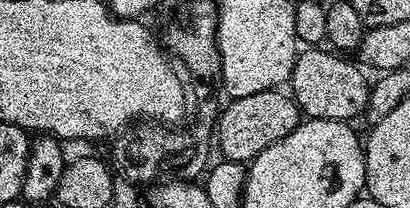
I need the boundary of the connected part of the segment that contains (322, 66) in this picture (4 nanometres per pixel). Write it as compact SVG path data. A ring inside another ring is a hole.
M322 49L299 50L298 60L288 80L289 90L294 102L298 104L299 112L312 119L354 121L357 115L361 116L365 112L366 102L370 99L372 83L369 78L366 80L367 72L357 62L349 63L346 60L349 58L333 50L318 50Z

